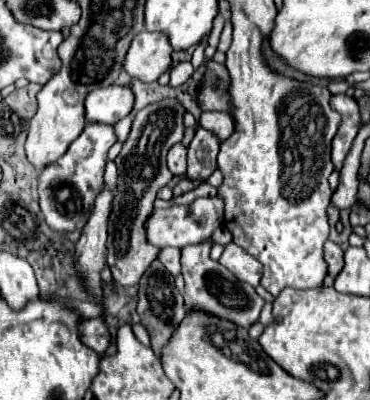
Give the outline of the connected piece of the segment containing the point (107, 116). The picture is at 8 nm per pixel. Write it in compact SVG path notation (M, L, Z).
M108 86L100 90L92 90L88 94L86 106L86 120L90 122L104 122L116 124L120 118L128 116L134 104L134 92L130 86Z

